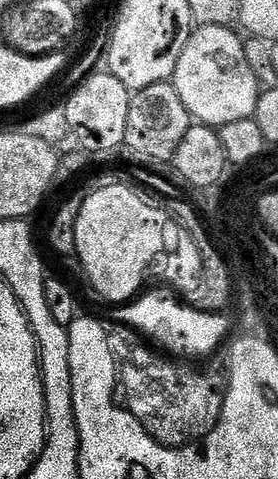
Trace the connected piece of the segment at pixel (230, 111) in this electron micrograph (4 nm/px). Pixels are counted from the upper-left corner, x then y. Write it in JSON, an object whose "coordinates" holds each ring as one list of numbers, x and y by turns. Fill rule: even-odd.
{"coordinates":[[225,25,195,28,184,55,180,55,180,63,176,63,172,84,195,122,221,127,254,116,260,86,252,67,248,67,243,38,238,38,234,31]]}

